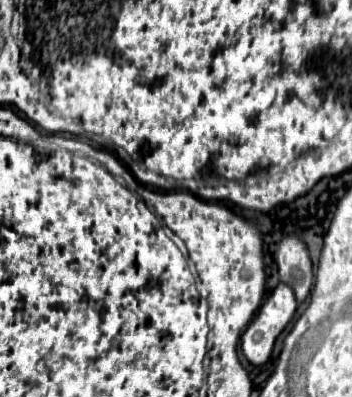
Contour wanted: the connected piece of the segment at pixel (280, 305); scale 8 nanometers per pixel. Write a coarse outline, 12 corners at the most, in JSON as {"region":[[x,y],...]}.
{"region":[[279,284],[241,336],[253,366],[273,352],[275,338],[297,310],[297,298]]}

